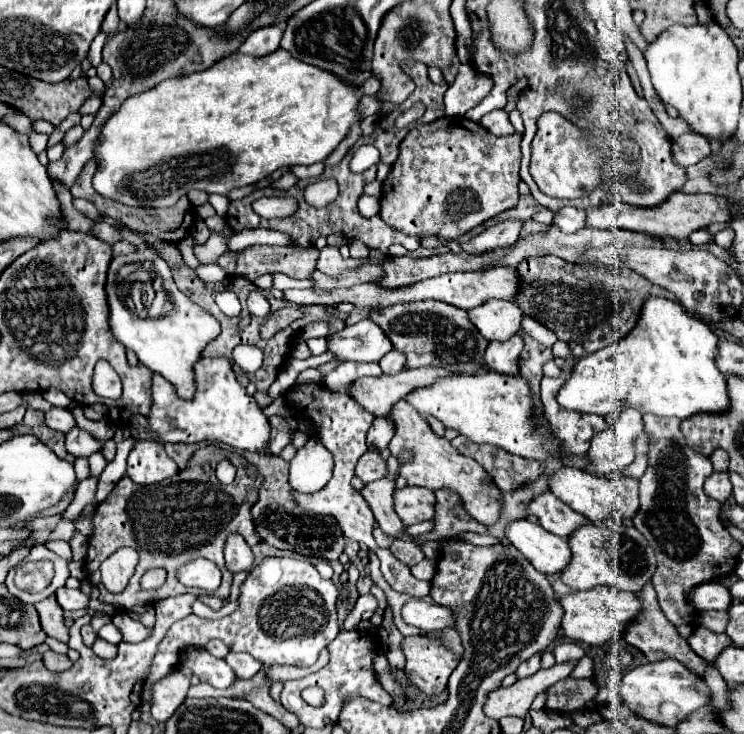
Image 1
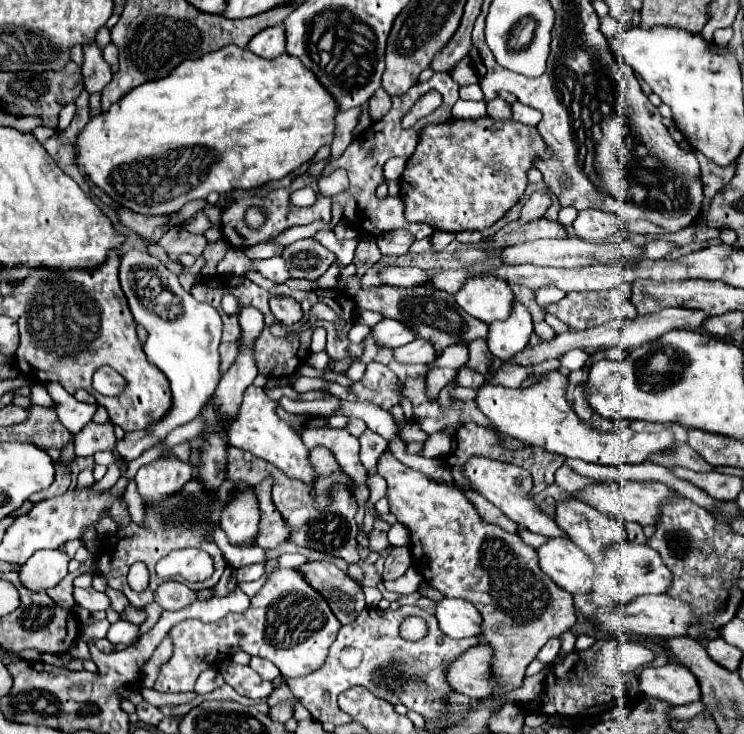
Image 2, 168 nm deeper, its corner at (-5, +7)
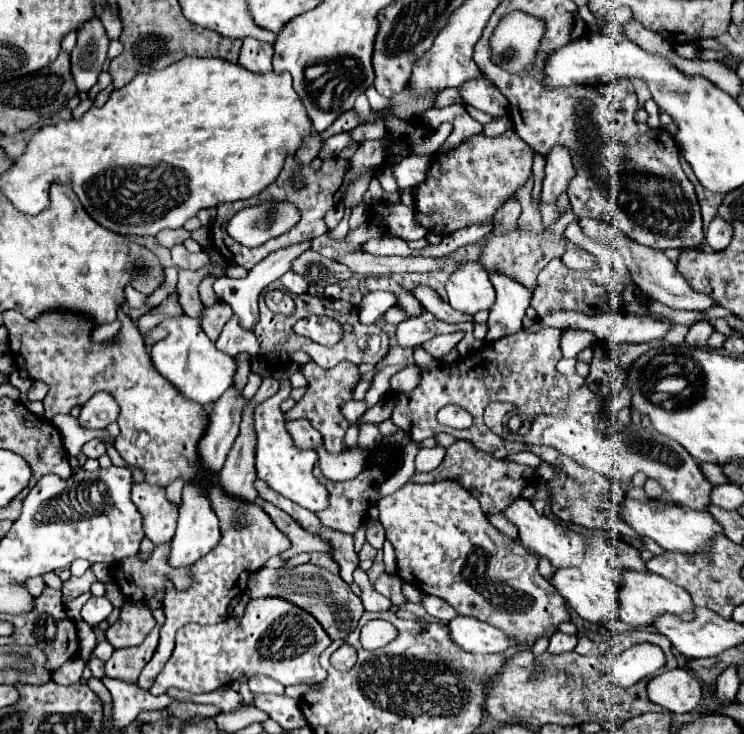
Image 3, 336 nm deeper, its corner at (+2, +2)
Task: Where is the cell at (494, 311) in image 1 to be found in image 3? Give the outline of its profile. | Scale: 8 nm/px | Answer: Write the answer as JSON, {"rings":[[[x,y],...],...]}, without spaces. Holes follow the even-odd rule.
{"rings":[[[462,262],[446,282],[446,292],[454,310],[472,316],[476,312],[490,310],[496,300],[488,272],[480,262]]]}

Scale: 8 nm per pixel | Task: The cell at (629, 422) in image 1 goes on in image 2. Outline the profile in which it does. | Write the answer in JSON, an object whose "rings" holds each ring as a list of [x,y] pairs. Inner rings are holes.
{"rings":[[[679,443],[679,453],[655,455],[655,457],[651,457],[649,461],[655,461],[655,463],[659,463],[659,465],[663,465],[663,467],[681,465],[681,467],[687,467],[687,469],[699,471],[699,473],[707,473],[707,471],[713,469],[707,461],[703,461],[703,457],[701,457],[695,449],[691,449],[691,447],[685,445],[685,443]]]}

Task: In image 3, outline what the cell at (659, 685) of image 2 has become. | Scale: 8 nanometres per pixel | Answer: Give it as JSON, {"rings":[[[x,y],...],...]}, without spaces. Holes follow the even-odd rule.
{"rings":[[[674,668],[650,678],[646,690],[652,702],[674,714],[692,712],[702,698],[700,682],[682,668]]]}

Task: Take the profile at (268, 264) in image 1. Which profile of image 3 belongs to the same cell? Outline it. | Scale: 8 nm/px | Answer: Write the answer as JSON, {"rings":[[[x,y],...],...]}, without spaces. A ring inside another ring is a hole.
{"rings":[[[306,250],[304,254],[300,254],[300,258],[296,258],[296,262],[292,262],[290,270],[304,276],[308,284],[318,284],[318,286],[342,282],[352,276],[348,266],[344,266],[336,260],[324,258],[312,250]]]}

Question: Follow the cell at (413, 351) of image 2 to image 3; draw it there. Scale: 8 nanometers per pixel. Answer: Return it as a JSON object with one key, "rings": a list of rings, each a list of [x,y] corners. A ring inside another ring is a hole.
{"rings":[[[454,332],[454,334],[442,334],[442,336],[436,336],[436,338],[432,338],[432,340],[428,340],[426,342],[426,352],[428,354],[432,354],[434,358],[440,358],[440,356],[444,356],[448,350],[452,350],[460,340],[462,340],[462,332]]]}

